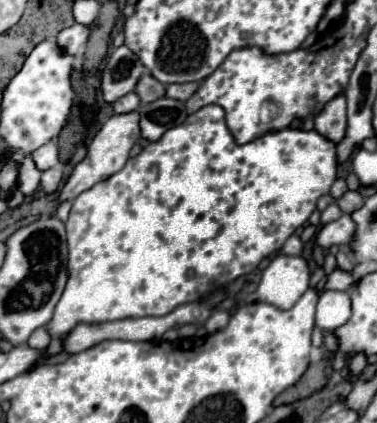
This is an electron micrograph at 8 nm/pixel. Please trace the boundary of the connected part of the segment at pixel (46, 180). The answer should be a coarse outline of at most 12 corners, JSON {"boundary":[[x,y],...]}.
{"boundary":[[43,171],[41,187],[45,193],[59,191],[63,171]]}

